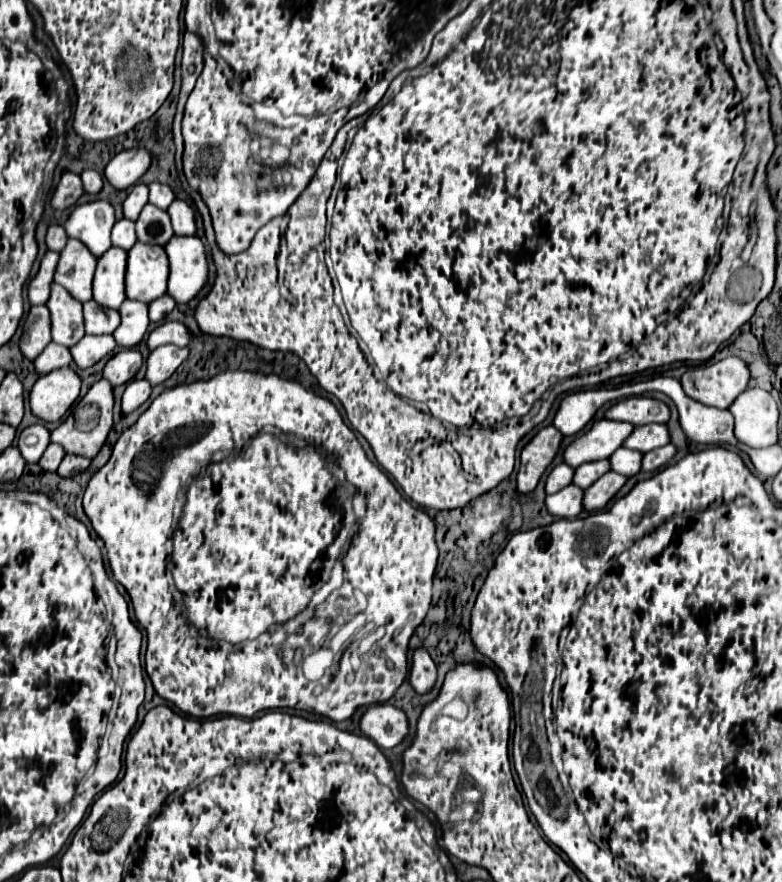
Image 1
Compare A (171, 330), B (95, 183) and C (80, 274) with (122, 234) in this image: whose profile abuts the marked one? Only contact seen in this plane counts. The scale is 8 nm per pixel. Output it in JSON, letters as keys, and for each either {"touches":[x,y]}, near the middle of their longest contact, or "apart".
{"A":"apart","B":"apart","C":"apart"}

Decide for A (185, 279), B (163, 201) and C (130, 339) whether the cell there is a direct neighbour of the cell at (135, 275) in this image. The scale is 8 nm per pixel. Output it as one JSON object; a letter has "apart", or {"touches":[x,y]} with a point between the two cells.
{"A":{"touches":[167,267]},"B":"apart","C":{"touches":[137,300]}}

